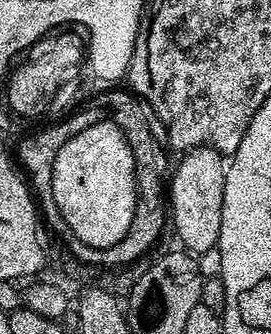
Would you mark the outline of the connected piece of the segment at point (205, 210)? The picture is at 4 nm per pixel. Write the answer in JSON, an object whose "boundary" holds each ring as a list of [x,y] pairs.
{"boundary":[[[193,148],[178,157],[179,165],[174,165],[169,176],[169,220],[175,224],[175,232],[184,249],[191,254],[200,254],[216,247],[221,234],[221,202],[225,198],[225,157],[222,152],[212,148]]]}

